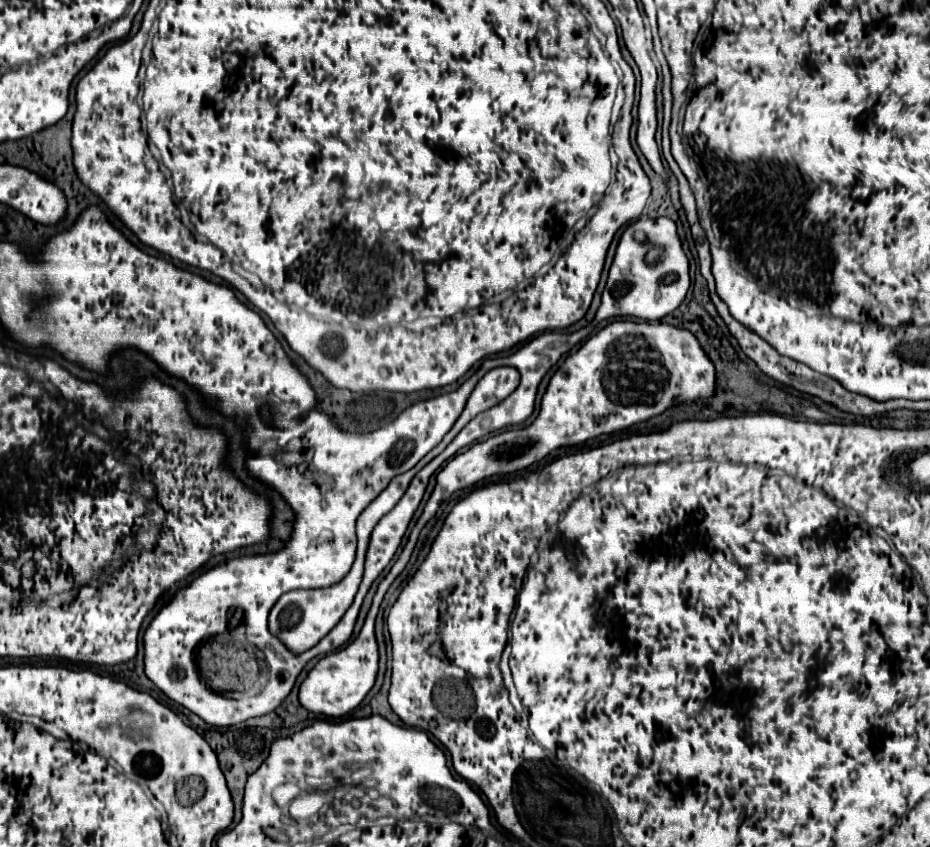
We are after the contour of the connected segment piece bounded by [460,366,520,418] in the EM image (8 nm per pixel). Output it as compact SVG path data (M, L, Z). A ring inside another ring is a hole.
M502 366L502 368L490 370L490 372L476 384L472 396L470 396L468 402L466 402L464 412L460 414L460 418L462 418L462 416L476 416L476 414L480 414L480 412L478 412L480 408L482 408L482 412L484 412L484 410L496 406L498 402L502 402L506 396L510 396L510 394L516 390L518 382L520 382L520 372L518 372L516 368ZM490 400L494 400L492 406L486 404L486 402L490 402Z

